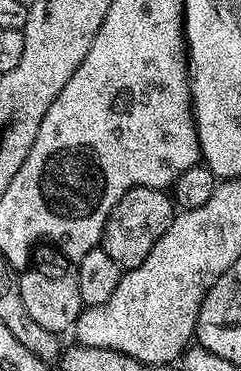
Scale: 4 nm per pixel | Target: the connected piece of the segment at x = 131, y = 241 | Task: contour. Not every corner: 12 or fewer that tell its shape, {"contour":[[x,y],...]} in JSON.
{"contour":[[164,189],[127,191],[101,248],[122,270],[141,266],[173,222]]}

